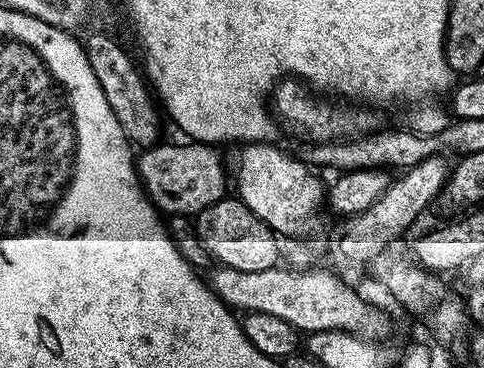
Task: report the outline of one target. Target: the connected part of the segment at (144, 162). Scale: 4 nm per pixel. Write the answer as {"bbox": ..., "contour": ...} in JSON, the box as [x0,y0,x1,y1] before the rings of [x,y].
{"bbox":[136,143,227,216],"contour":[[[158,143],[144,149],[136,159],[142,189],[153,205],[166,215],[196,216],[219,199],[226,197],[227,174],[218,150],[210,143]]]}

